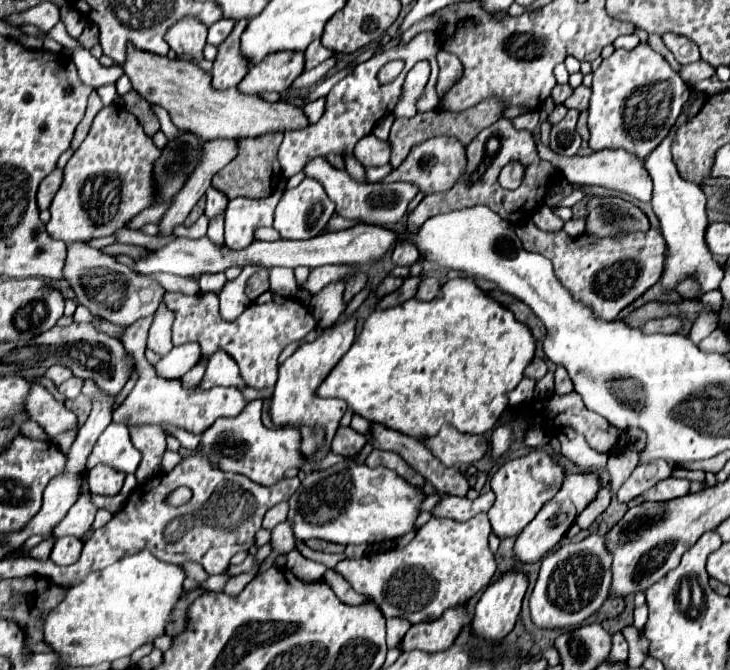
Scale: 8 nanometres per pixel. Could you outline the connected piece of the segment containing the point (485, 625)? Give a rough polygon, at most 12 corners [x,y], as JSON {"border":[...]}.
{"border":[[505,572],[489,584],[471,622],[481,638],[505,638],[521,612],[529,578]]}

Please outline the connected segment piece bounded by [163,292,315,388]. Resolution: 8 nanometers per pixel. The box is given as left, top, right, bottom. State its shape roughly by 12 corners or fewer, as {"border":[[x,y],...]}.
{"border":[[214,293],[165,294],[173,346],[227,352],[251,388],[277,380],[283,348],[315,320],[295,298],[261,294],[233,322]]}

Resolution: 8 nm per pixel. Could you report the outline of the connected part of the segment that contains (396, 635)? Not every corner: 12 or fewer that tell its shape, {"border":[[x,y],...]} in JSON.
{"border":[[401,618],[387,620],[387,646],[395,648],[411,624]]}

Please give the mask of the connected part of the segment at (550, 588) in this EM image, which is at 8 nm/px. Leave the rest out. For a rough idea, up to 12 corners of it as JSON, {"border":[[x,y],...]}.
{"border":[[599,534],[543,558],[529,606],[539,628],[579,626],[609,596]]}

